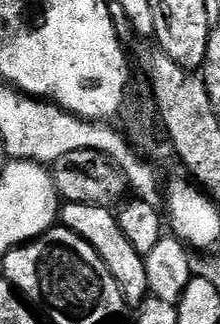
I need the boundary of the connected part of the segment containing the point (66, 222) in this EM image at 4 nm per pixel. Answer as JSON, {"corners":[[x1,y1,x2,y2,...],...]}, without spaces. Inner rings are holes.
{"corners":[[66,203,59,213,59,220,64,227,82,236,101,255,107,270,111,270,111,278,115,278,126,305,140,306,145,303,149,296,145,258,139,254,139,250,135,250,135,246,131,246,131,242,127,242,127,234,123,234,116,215,109,208,98,204]]}

